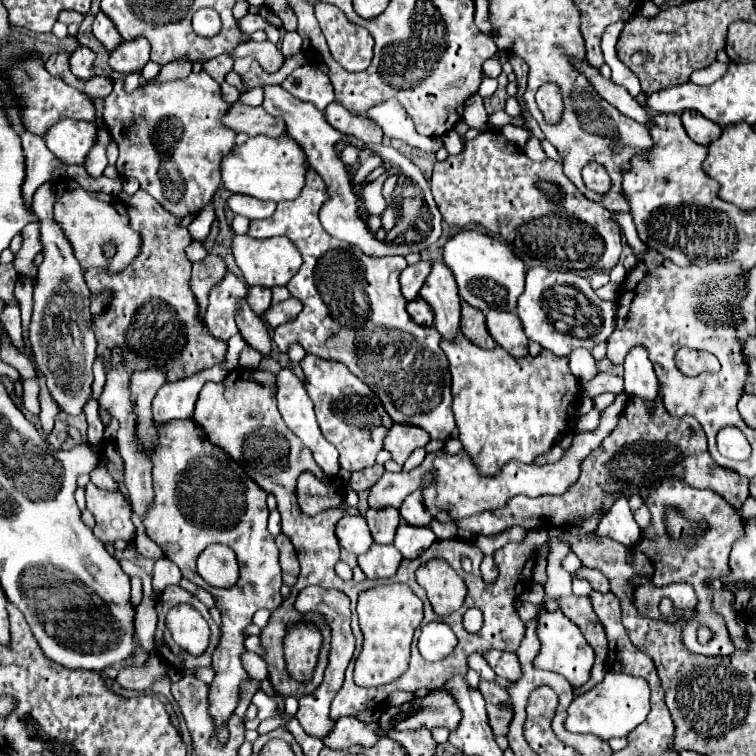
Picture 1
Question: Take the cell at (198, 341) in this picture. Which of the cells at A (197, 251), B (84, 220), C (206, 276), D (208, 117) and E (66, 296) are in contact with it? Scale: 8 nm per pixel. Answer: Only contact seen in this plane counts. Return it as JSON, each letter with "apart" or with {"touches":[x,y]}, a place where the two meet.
{"A":{"touches":[186,255]},"B":{"touches":[133,229]},"C":{"touches":[193,294]},"D":{"touches":[159,203]},"E":{"touches":[94,334]}}

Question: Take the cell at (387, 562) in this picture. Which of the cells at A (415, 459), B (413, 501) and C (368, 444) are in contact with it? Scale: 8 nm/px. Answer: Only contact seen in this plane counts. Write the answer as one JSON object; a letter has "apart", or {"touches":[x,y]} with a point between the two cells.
{"A":"apart","B":"apart","C":"apart"}

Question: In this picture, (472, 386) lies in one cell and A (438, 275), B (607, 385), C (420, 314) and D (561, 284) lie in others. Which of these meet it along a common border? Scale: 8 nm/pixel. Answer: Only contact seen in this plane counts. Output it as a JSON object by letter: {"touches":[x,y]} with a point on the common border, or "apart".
{"A":{"touches":[450,339]},"B":{"touches":[580,389]},"C":"apart","D":{"touches":[554,353]}}

